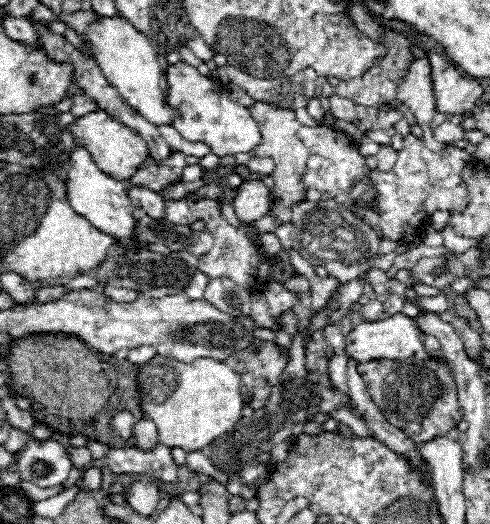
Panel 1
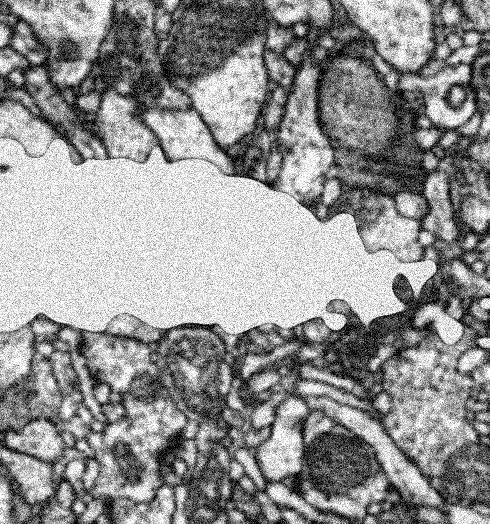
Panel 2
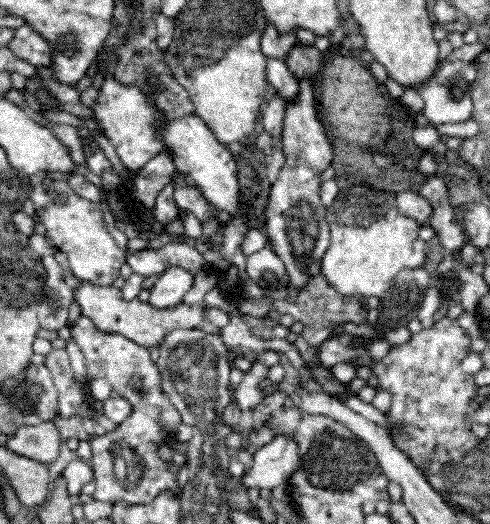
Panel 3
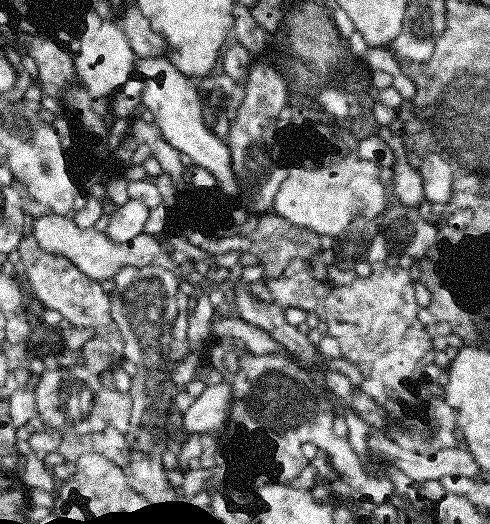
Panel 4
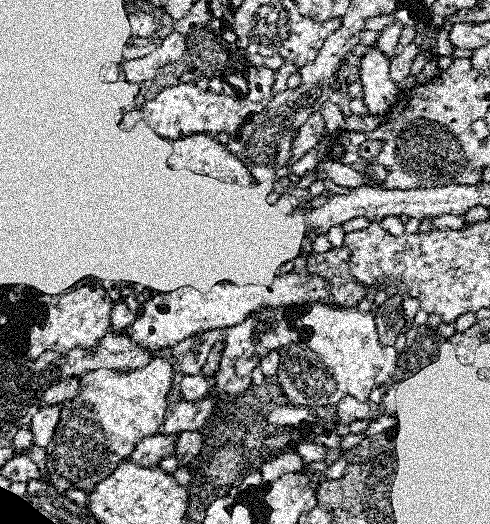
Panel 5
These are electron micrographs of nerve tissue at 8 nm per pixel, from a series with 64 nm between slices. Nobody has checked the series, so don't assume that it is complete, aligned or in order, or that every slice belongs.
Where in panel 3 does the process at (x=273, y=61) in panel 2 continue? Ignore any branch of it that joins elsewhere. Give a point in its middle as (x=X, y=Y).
(x=286, y=85)

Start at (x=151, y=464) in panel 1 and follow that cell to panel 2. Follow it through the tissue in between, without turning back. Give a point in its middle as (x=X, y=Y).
(x=440, y=221)

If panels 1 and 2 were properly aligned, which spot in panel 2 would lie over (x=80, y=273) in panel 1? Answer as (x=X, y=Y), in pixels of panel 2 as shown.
(x=256, y=121)

